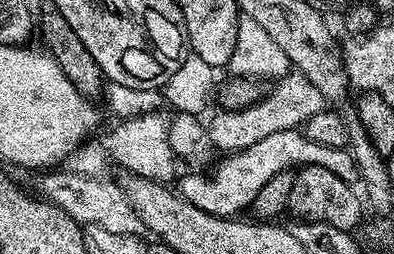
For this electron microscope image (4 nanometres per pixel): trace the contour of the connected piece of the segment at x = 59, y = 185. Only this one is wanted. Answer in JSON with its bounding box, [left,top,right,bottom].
[37,169,147,237]

